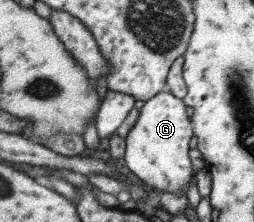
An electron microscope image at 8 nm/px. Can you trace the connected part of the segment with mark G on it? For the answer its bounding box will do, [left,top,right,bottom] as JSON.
[122,91,193,193]

